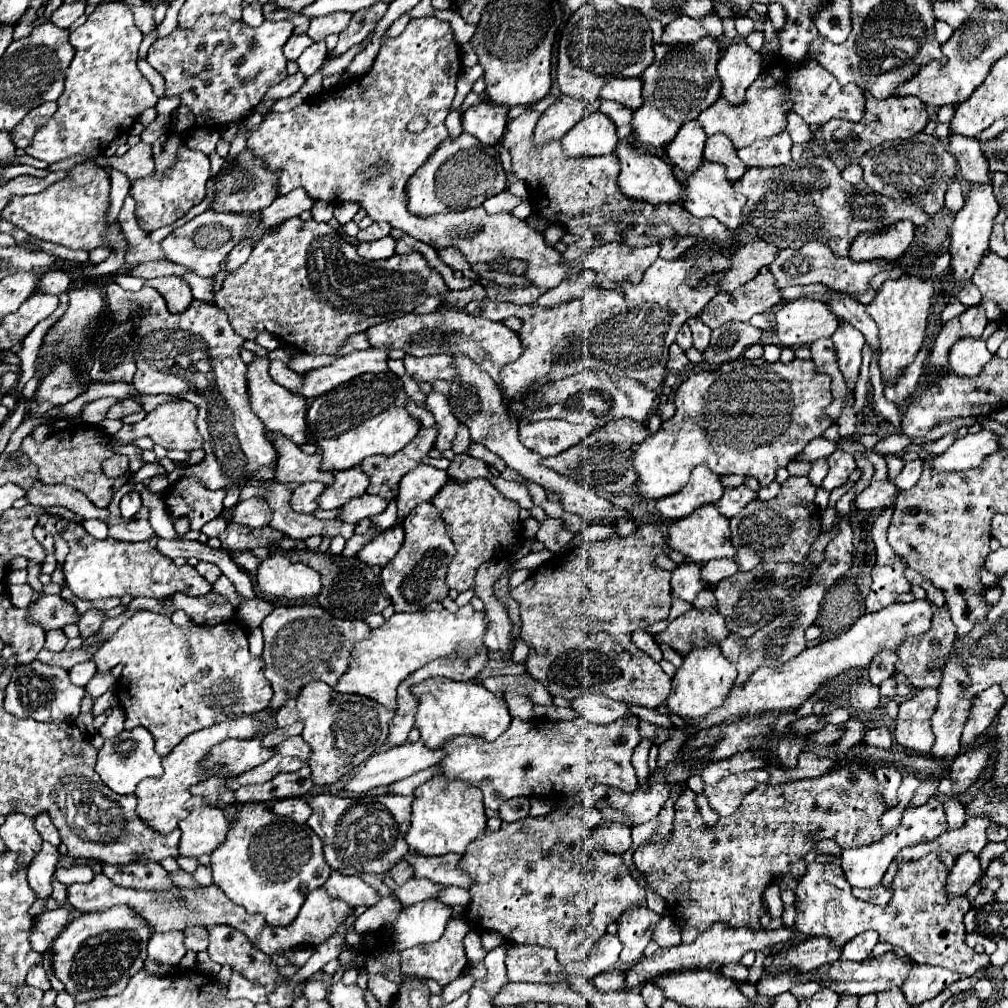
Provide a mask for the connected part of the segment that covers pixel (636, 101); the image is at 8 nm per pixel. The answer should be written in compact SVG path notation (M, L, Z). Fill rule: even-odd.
M614 78L614 82L608 82L602 88L600 98L614 100L630 110L636 110L644 104L642 100L642 78Z

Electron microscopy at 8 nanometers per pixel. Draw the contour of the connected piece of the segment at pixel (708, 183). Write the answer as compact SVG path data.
M704 160L702 168L688 176L686 194L684 194L684 208L692 216L696 216L696 218L714 216L716 220L726 224L730 230L738 230L742 226L742 208L744 208L744 204L746 204L746 196L742 196L734 190L734 184L726 178L726 166Z

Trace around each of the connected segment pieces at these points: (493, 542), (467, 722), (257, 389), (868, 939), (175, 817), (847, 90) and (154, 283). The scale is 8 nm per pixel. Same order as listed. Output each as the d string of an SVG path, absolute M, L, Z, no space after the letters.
M472 478L464 482L446 484L432 502L448 528L448 534L458 550L448 568L446 584L458 592L474 586L474 576L484 562L500 562L512 556L512 548L522 538L522 522L518 518L520 504L504 498L486 478Z
M430 678L416 684L414 694L420 698L414 726L420 730L422 742L428 748L438 748L442 742L446 742L446 738L454 736L478 736L486 742L494 742L512 720L506 700L472 680L458 682L450 678Z
M256 358L252 364L248 364L248 392L250 392L250 404L254 414L258 414L258 418L262 418L264 426L268 430L274 432L282 432L284 436L288 436L292 442L296 442L298 446L306 442L306 398L298 396L298 394L290 394L290 390L278 386L270 374L268 374L268 366L270 362L266 358Z
M874 930L872 932L866 932L866 934L850 940L842 948L840 960L856 960L856 962L862 962L862 960L866 960L872 954L872 948L876 944L878 944L878 934L874 934Z
M238 716L238 718L228 718L220 724L214 724L210 728L202 728L190 736L186 736L168 756L162 758L164 774L160 778L144 778L136 786L136 796L138 796L138 816L142 816L154 830L162 832L172 832L178 822L188 816L184 804L192 798L190 788L198 782L204 780L204 760L208 758L210 750L228 740L228 738L258 738L258 734L266 732L266 722L254 718L254 716Z
M808 56L800 64L790 64L780 58L773 65L770 64L748 88L748 96L742 106L732 106L726 98L720 96L714 106L698 116L698 120L708 136L724 134L736 148L742 148L754 140L768 140L778 136L786 128L787 115L793 111L800 114L809 125L821 126L830 118L858 122L864 114L864 92L854 84L842 86L828 70Z
M162 276L162 278L152 278L146 280L146 286L156 288L168 304L168 310L172 314L180 314L182 310L186 310L190 306L190 302L194 300L190 294L190 288L186 286L186 282L182 282L180 276Z

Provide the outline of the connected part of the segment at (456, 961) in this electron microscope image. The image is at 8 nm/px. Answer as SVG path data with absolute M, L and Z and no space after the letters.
M452 918L446 926L444 936L434 942L434 944L420 944L414 948L408 948L404 952L400 952L400 964L402 964L402 972L406 974L418 974L420 978L432 978L436 980L440 986L446 986L450 980L458 978L462 974L462 966L468 966L468 958L464 952L464 936L468 934L470 924L464 918Z

